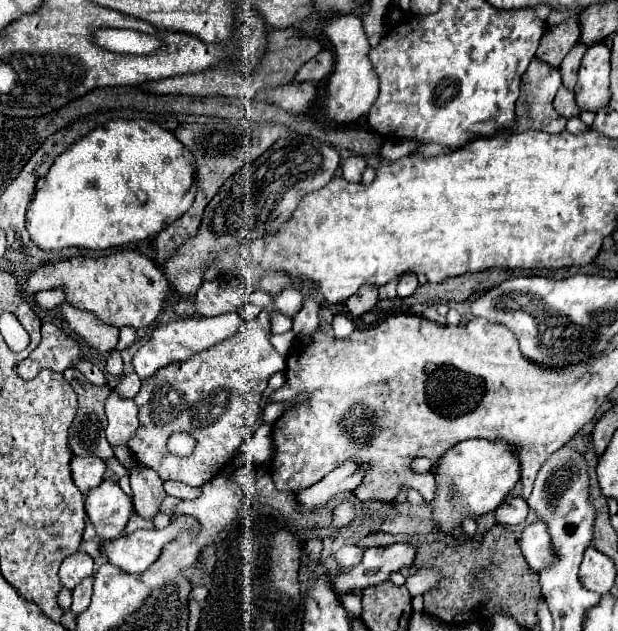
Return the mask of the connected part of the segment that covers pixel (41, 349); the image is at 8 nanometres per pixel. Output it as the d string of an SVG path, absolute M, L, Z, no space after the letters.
M46 322L41 335L39 346L28 356L28 360L16 366L16 372L20 372L24 380L34 378L43 368L64 372L66 368L76 368L78 362L86 360L82 344L54 322Z

